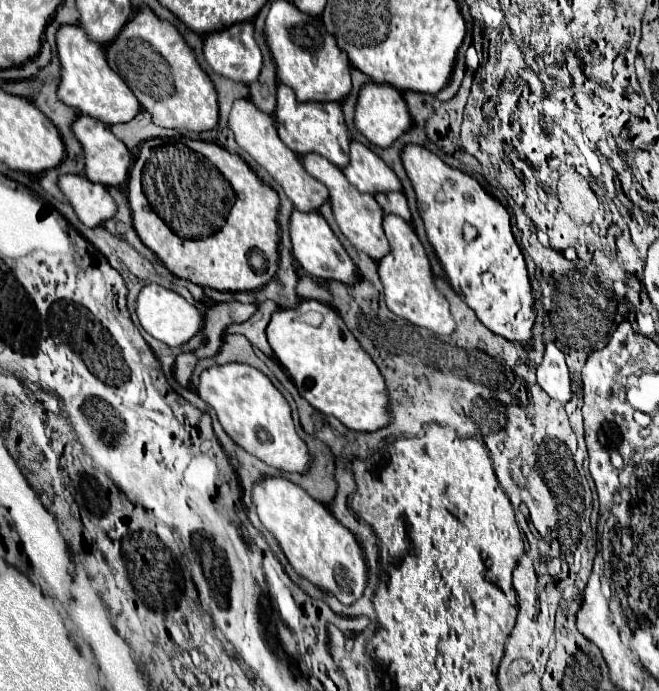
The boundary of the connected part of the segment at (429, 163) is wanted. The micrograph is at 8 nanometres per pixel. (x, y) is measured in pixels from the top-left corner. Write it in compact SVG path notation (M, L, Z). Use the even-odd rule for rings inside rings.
M406 145L404 153L402 153L402 163L404 163L406 175L412 181L418 203L426 207L426 209L422 209L426 233L428 233L428 239L430 239L444 271L448 275L452 289L460 293L460 297L466 301L466 305L476 313L476 317L492 333L526 347L532 341L536 309L534 309L532 285L530 285L528 271L526 271L526 261L524 261L524 255L522 255L522 251L512 235L512 229L510 229L508 209L500 201L496 201L492 195L488 195L474 177L470 177L468 173L464 173L460 169L446 165L438 155L434 155L426 147ZM470 227L476 229L474 237L470 237L470 233L466 233Z

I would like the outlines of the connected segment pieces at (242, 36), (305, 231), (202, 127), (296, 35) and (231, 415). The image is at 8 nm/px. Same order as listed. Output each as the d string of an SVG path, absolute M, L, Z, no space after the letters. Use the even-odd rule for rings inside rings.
M244 21L244 23L236 23L224 31L218 31L218 33L210 33L204 41L204 57L208 61L208 65L232 79L232 81L240 81L240 83L254 83L260 75L260 69L262 69L262 53L260 53L260 47L254 39L254 25L250 21Z
M294 211L290 219L290 237L292 237L292 247L294 247L294 257L300 263L300 267L310 273L312 277L326 279L326 281L340 281L344 285L356 283L356 265L352 263L350 255L344 251L342 243L326 223L326 219L312 211L312 213L302 213Z
M142 7L136 17L124 25L118 37L106 47L108 65L128 83L140 105L152 115L152 121L160 127L182 127L188 131L210 131L218 125L218 93L210 77L198 65L194 51L188 47L184 37L168 21L158 19L148 7Z
M274 1L266 17L266 41L276 61L278 79L292 87L298 101L342 101L350 89L350 61L326 33L320 17L304 15L290 1Z
M244 363L210 367L200 375L198 395L216 411L220 425L232 441L266 465L290 473L304 473L312 465L312 453L296 433L288 401L258 369Z

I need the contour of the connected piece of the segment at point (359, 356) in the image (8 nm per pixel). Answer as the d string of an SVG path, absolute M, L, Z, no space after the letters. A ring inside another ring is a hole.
M304 299L296 309L278 309L266 335L278 363L314 409L336 417L354 431L372 433L390 425L390 395L384 377L332 307Z

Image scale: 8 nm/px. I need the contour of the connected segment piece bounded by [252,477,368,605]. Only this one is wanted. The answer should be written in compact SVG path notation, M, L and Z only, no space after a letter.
M266 477L252 489L260 521L280 543L292 569L312 585L334 595L344 605L358 601L366 589L366 557L354 533L334 519L328 507L316 503L302 487L284 477Z

